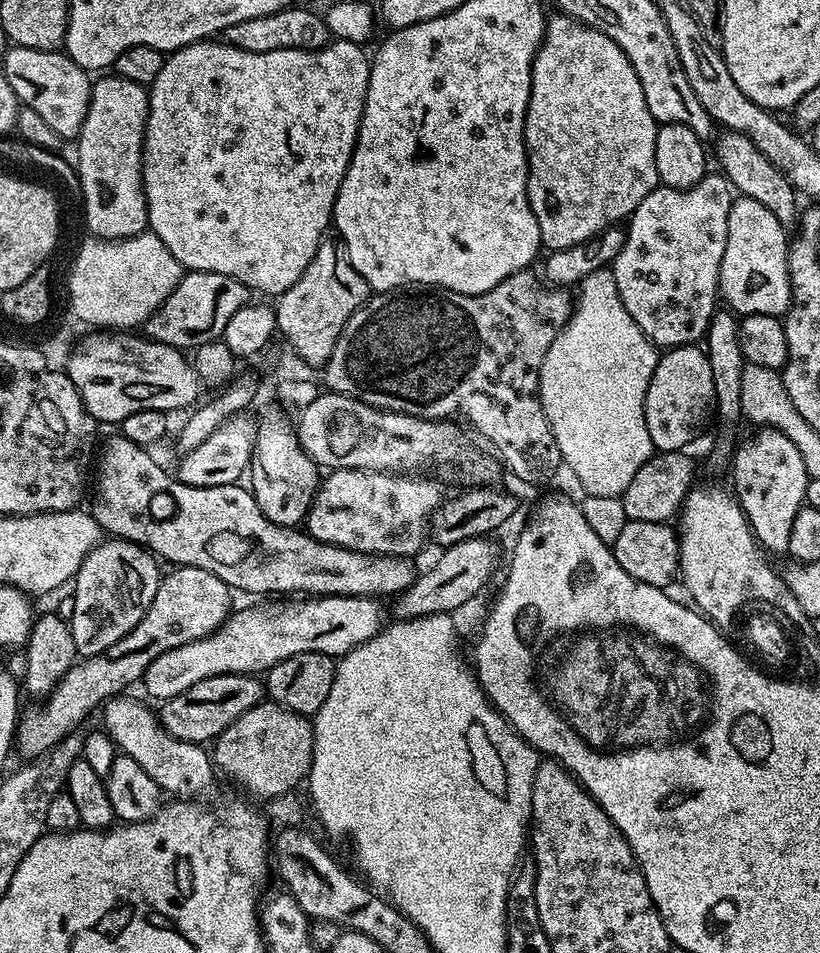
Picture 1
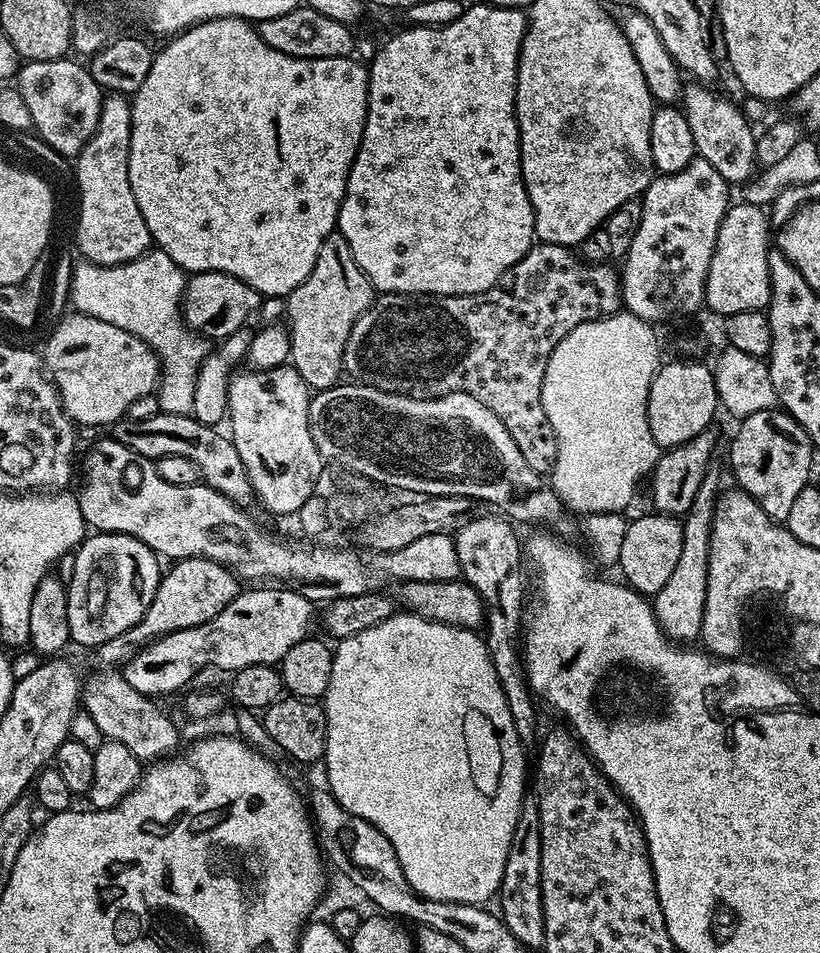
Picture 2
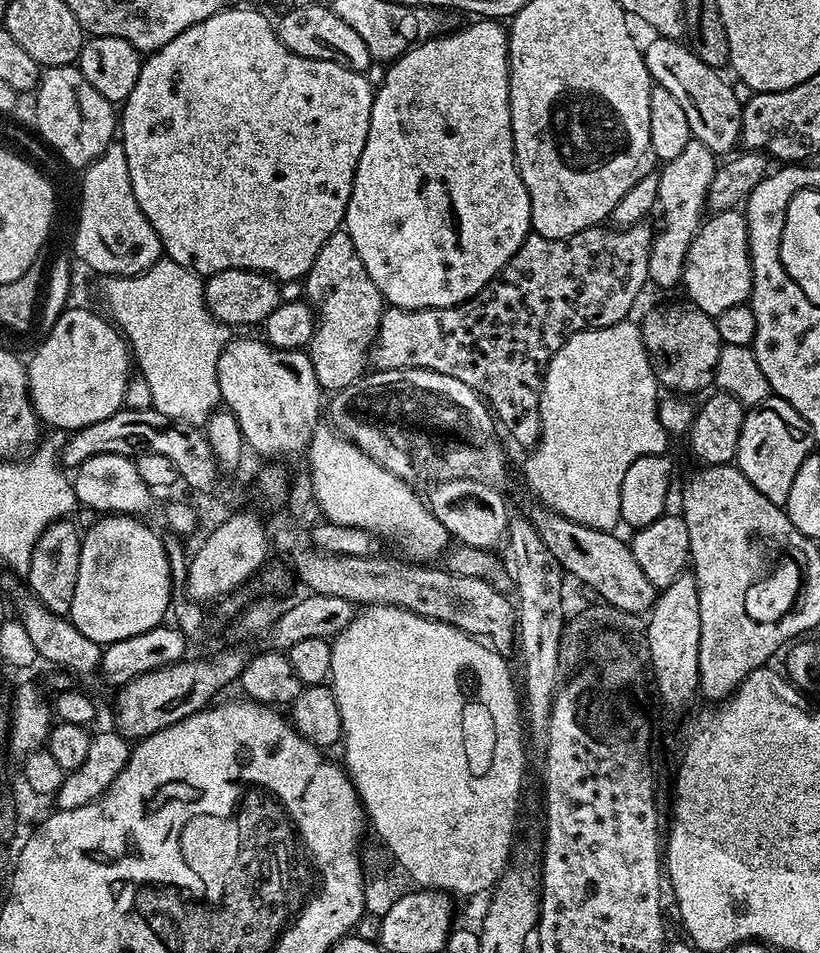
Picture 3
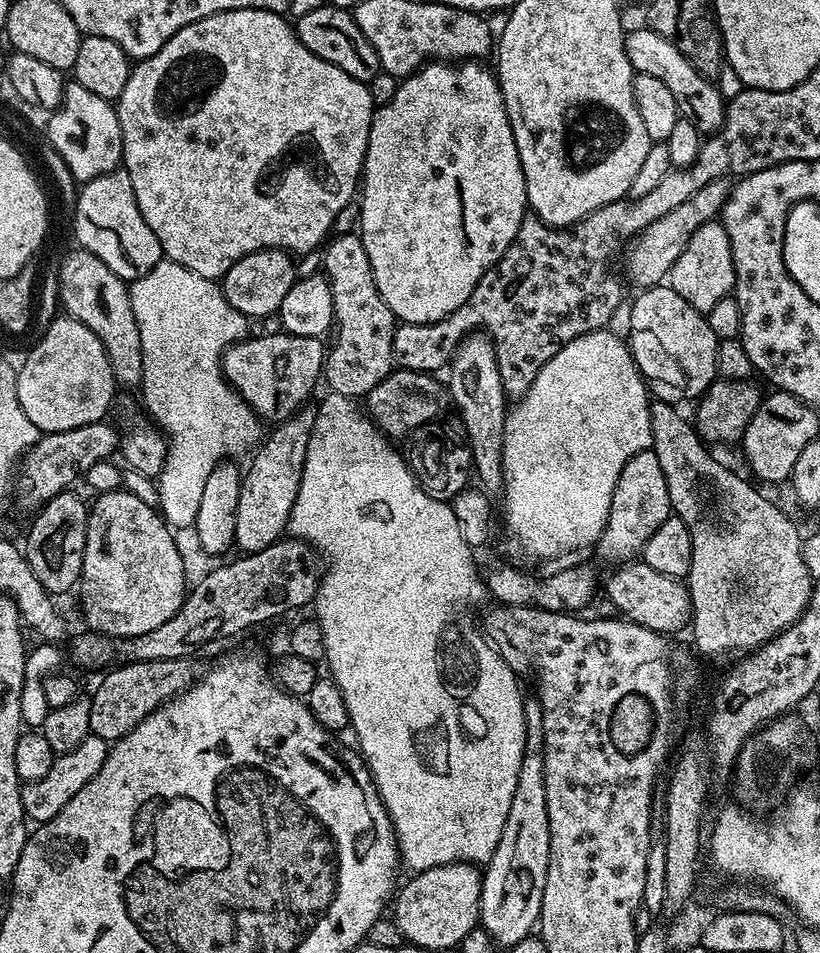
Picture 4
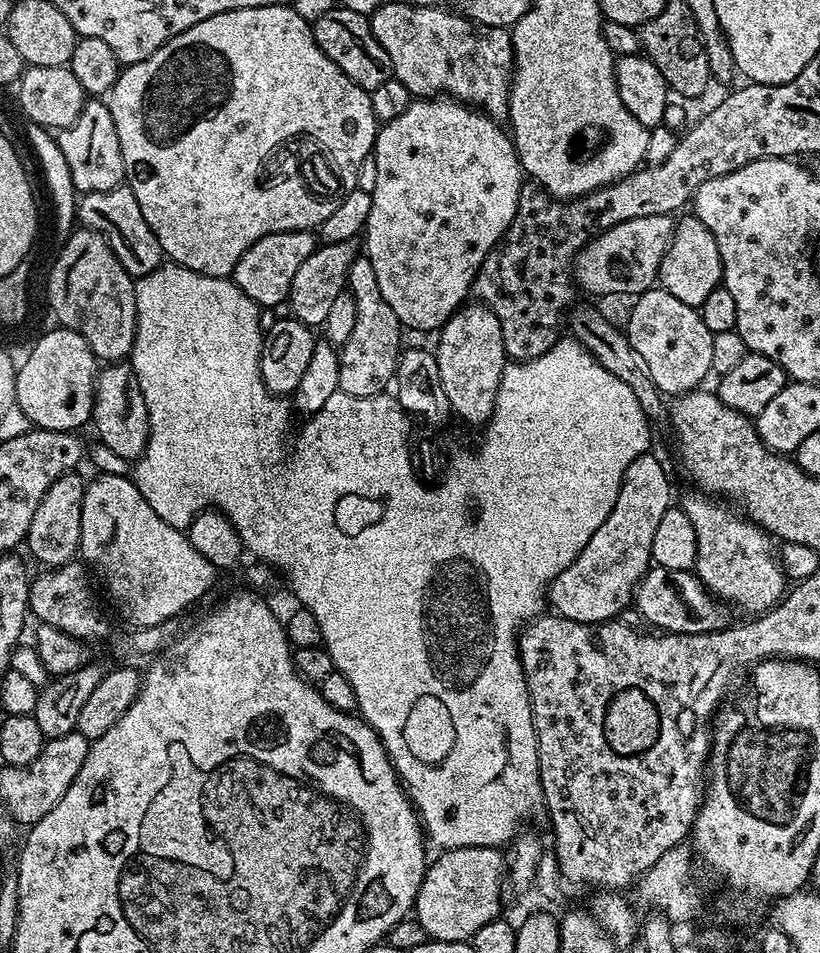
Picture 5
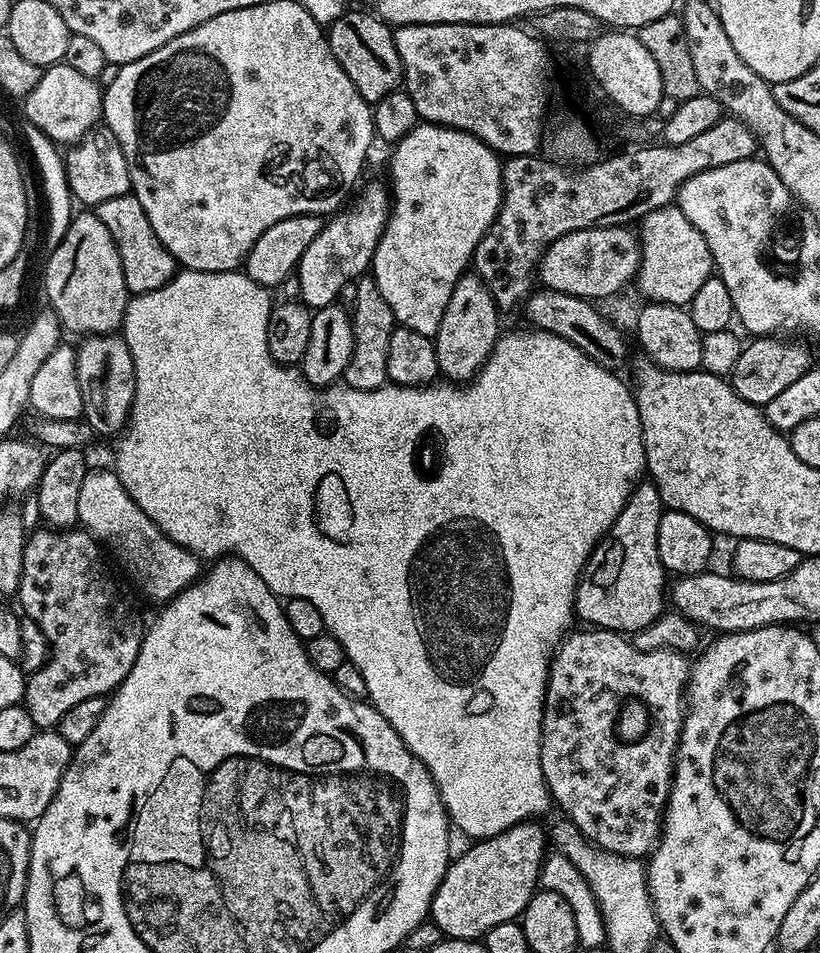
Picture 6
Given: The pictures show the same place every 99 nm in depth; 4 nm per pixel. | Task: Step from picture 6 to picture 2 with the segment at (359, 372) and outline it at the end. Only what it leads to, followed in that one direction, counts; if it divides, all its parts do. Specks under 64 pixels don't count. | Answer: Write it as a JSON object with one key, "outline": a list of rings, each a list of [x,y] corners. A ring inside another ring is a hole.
{"outline":[[[333,230],[326,238],[326,242],[322,242],[322,250],[318,250],[318,262],[314,262],[314,270],[310,270],[310,278],[306,278],[306,282],[302,282],[302,286],[298,286],[289,296],[287,296],[287,313],[286,327],[290,340],[290,364],[295,368],[301,378],[308,384],[309,389],[319,390],[321,388],[332,388],[341,379],[344,372],[344,351],[346,350],[346,338],[350,338],[350,330],[354,330],[354,322],[358,322],[358,318],[362,318],[362,314],[367,308],[372,306],[374,299],[374,289],[370,281],[366,278],[364,271],[358,266],[358,262],[354,262],[354,254],[350,254],[350,242],[346,242],[344,235],[339,230]]]}

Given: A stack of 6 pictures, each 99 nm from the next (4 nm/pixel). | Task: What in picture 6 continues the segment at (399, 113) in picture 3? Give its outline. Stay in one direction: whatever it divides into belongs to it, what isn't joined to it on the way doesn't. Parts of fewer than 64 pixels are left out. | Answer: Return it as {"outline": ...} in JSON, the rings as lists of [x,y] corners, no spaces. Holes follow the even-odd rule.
{"outline":[[[420,122],[391,149],[390,215],[374,250],[370,275],[390,305],[397,325],[434,337],[460,276],[469,271],[478,242],[492,227],[504,197],[501,157],[474,134]]]}

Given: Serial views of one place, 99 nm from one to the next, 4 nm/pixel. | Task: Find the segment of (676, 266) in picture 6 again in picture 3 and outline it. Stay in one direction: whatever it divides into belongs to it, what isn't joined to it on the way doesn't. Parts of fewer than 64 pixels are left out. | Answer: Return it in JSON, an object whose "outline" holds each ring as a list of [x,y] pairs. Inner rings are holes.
{"outline":[[[743,211],[717,212],[709,215],[701,223],[695,238],[692,239],[690,250],[686,254],[682,288],[688,291],[688,296],[692,299],[689,300],[691,307],[713,318],[722,314],[722,310],[730,310],[730,306],[749,303],[752,295],[752,267],[748,249],[748,227],[744,221]]]}

